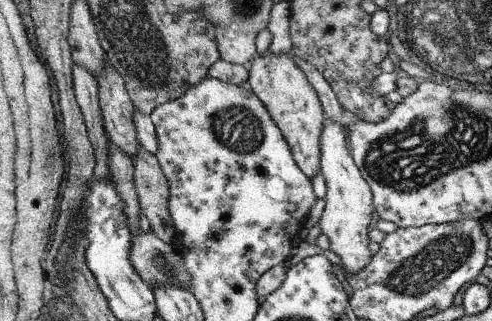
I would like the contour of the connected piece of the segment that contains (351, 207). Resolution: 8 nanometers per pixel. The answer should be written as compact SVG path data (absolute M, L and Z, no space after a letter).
M336 121L333 122L333 124L323 123L320 139L320 168L326 179L327 193L324 198L326 206L319 222L322 233L329 238L329 250L340 258L346 273L357 275L369 265L373 258L368 249L368 232L372 222L372 212L375 209L373 194L350 154L346 127Z

